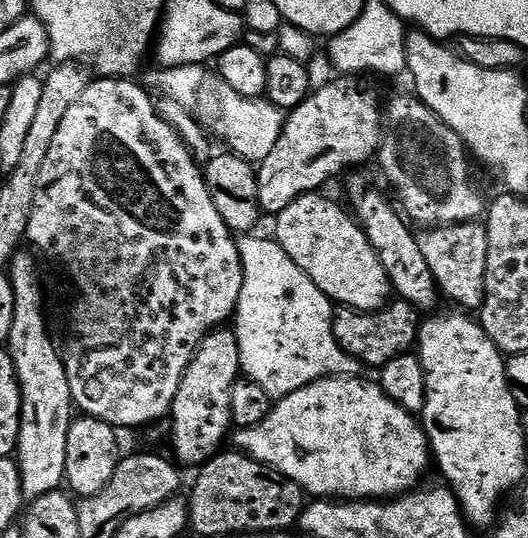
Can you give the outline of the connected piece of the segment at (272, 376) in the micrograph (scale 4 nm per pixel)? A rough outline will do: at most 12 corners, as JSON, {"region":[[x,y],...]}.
{"region":[[237,239],[240,371],[273,401],[360,376],[275,239]]}

